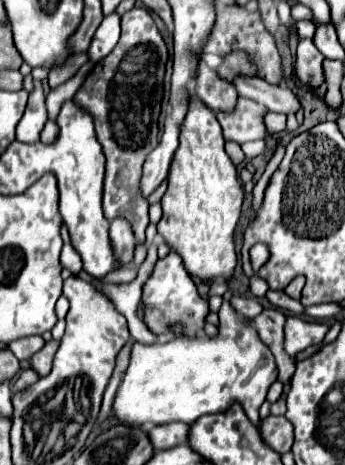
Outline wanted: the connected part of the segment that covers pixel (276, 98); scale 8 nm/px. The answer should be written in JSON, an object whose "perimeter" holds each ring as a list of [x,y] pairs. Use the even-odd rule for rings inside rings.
{"perimeter":[[[238,74],[232,84],[234,84],[238,96],[260,102],[270,112],[288,114],[288,112],[296,112],[300,108],[300,102],[298,102],[296,94],[290,88],[268,84],[264,78]]]}

